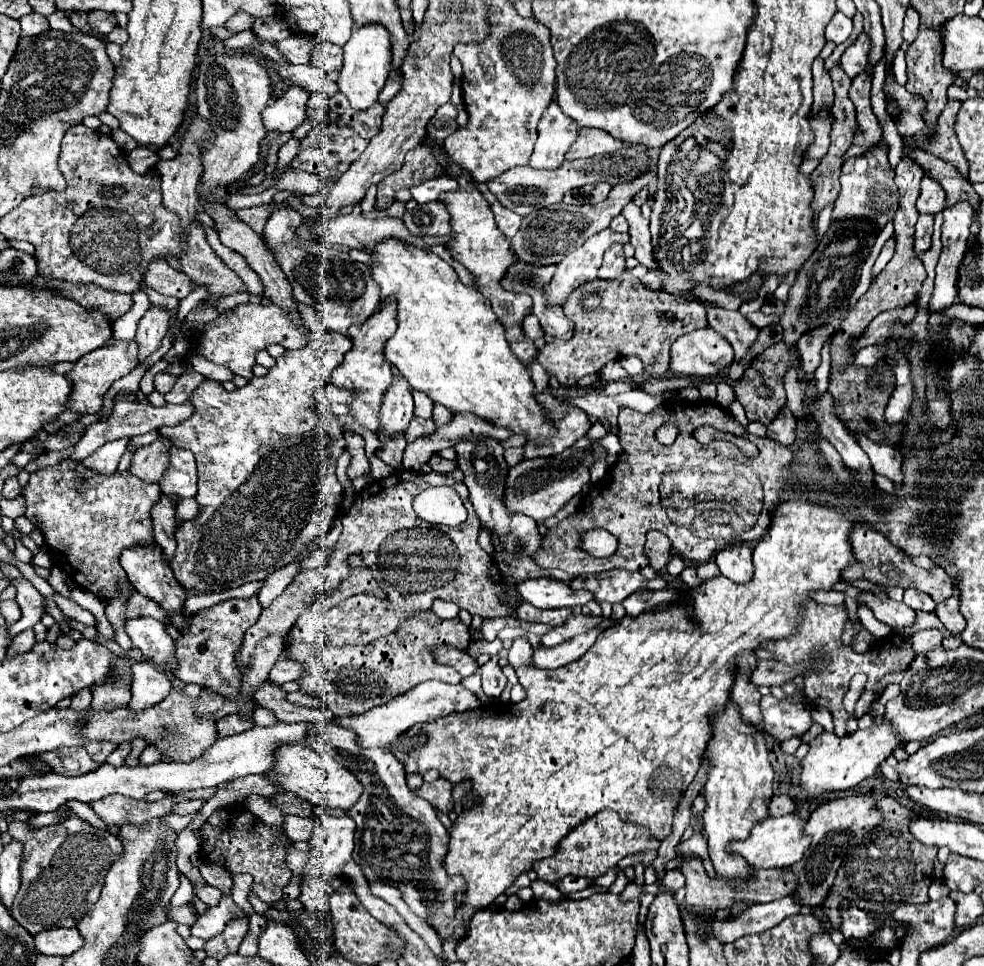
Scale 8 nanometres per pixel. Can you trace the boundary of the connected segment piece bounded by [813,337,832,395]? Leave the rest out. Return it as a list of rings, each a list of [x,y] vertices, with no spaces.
[[[829,337],[821,350],[821,364],[813,375],[814,386],[817,395],[824,394],[828,389],[828,376],[830,370],[830,343],[832,337]]]

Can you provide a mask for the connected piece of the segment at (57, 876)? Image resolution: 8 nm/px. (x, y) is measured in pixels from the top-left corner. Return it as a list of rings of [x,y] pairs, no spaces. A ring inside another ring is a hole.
[[[76,814],[68,816],[64,822],[38,830],[30,828],[27,822],[12,821],[8,826],[8,834],[24,846],[20,862],[20,890],[12,902],[10,914],[30,934],[38,934],[56,926],[76,926],[78,920],[94,906],[94,902],[98,902],[106,872],[116,860],[120,860],[124,852],[122,842],[114,834],[108,830],[100,832],[100,828],[94,828]]]

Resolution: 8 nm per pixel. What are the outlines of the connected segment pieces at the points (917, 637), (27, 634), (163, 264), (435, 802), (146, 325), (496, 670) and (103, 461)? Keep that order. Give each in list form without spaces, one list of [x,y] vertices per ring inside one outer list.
[[[925,629],[907,636],[916,655],[921,655],[940,645],[943,634],[938,629]]]
[[[28,628],[14,638],[14,648],[10,648],[10,652],[6,652],[6,660],[14,658],[22,652],[28,652],[32,646],[34,646],[34,632],[32,632],[32,628]]]
[[[154,260],[148,266],[144,274],[144,284],[160,294],[174,296],[178,300],[182,300],[186,294],[190,294],[198,286],[194,284],[194,280],[190,280],[190,276],[168,266],[166,260]]]
[[[438,778],[436,782],[424,782],[420,790],[416,792],[420,798],[428,800],[432,806],[438,806],[444,814],[450,814],[454,810],[454,800],[452,800],[452,788],[454,784],[446,778]]]
[[[150,304],[150,308],[142,316],[142,320],[138,324],[138,332],[136,332],[136,342],[140,346],[138,358],[142,362],[148,354],[152,354],[160,346],[160,340],[164,338],[166,330],[170,326],[170,320],[172,320],[172,310],[168,310],[166,306],[160,306],[160,304]]]
[[[492,656],[486,664],[480,666],[482,676],[482,690],[488,698],[498,698],[506,686],[506,676],[498,666],[498,656]]]
[[[130,438],[126,440],[112,440],[112,442],[106,442],[102,448],[98,448],[92,456],[88,456],[84,460],[84,464],[92,470],[98,470],[98,472],[104,472],[104,474],[110,474],[116,470],[122,454],[128,450],[128,442]]]

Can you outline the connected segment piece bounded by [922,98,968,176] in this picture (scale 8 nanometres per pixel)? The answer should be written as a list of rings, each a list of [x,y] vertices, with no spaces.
[[[950,98],[946,102],[942,116],[938,116],[938,136],[934,136],[930,144],[922,144],[922,150],[946,160],[948,164],[954,164],[958,172],[962,172],[962,176],[968,176],[966,156],[962,156],[962,146],[958,144],[958,138],[954,136],[954,120],[960,108],[962,108],[960,100]]]

